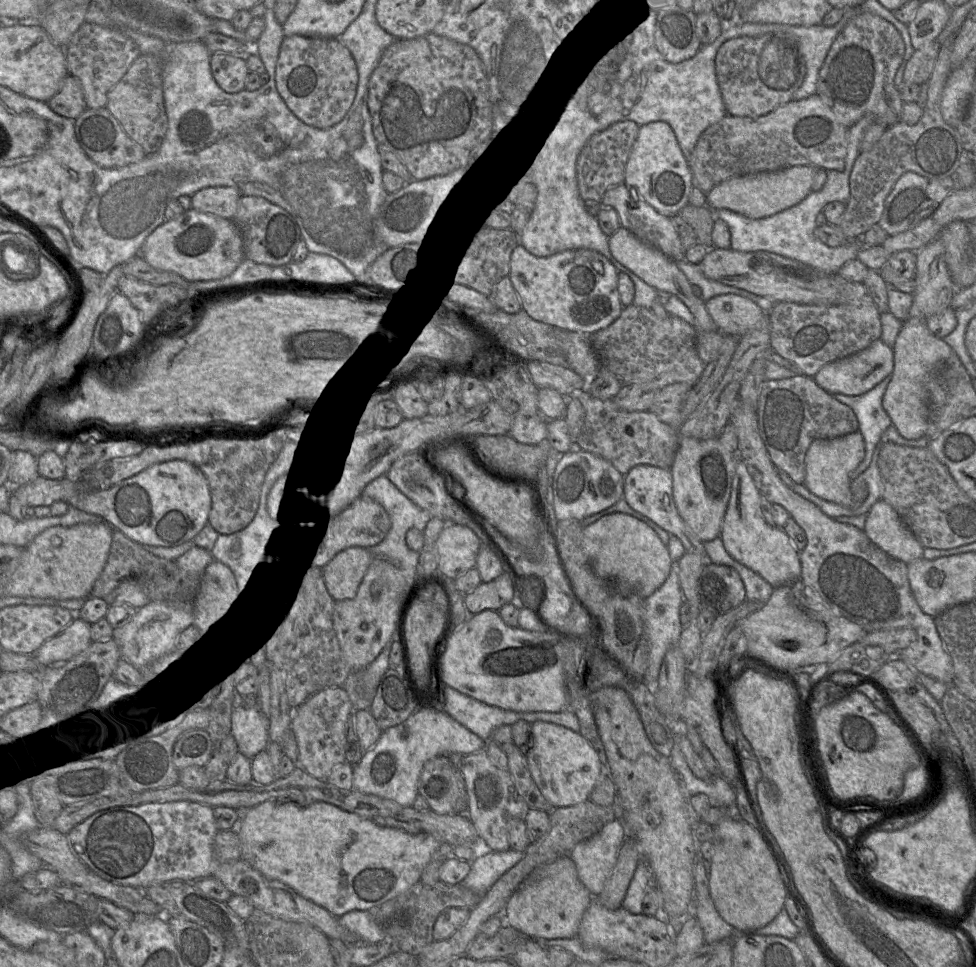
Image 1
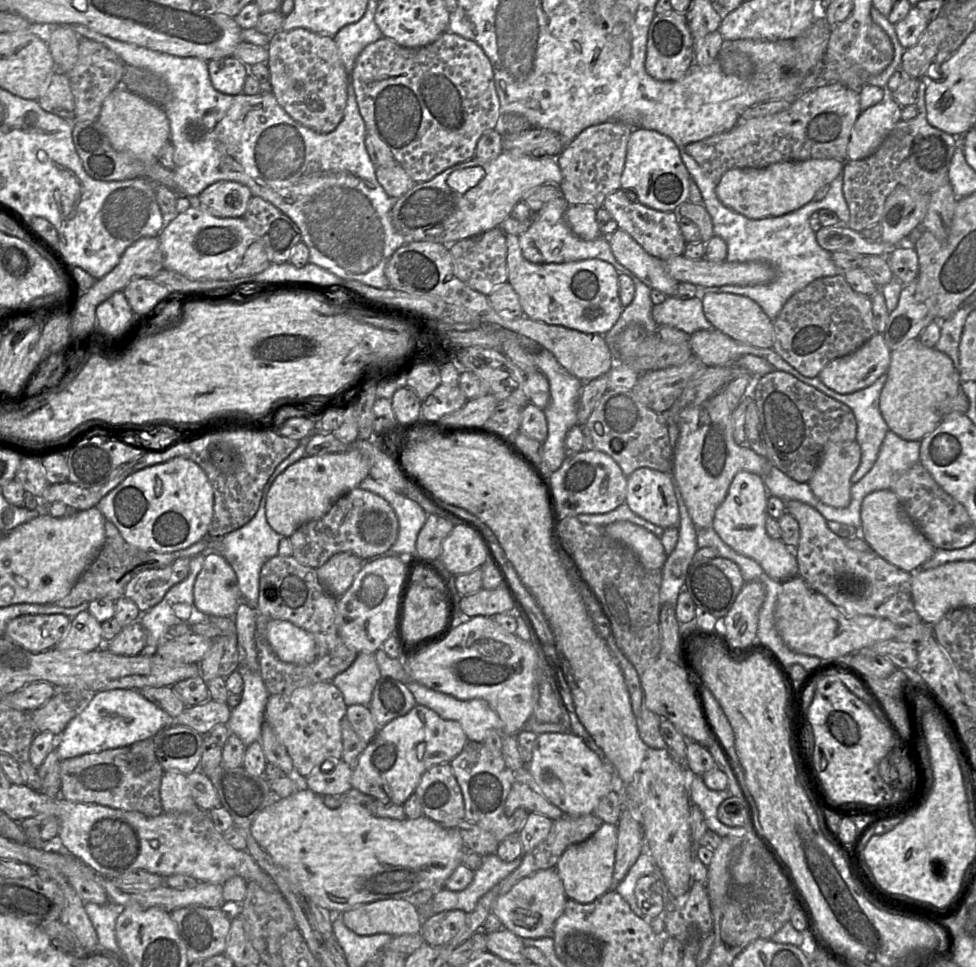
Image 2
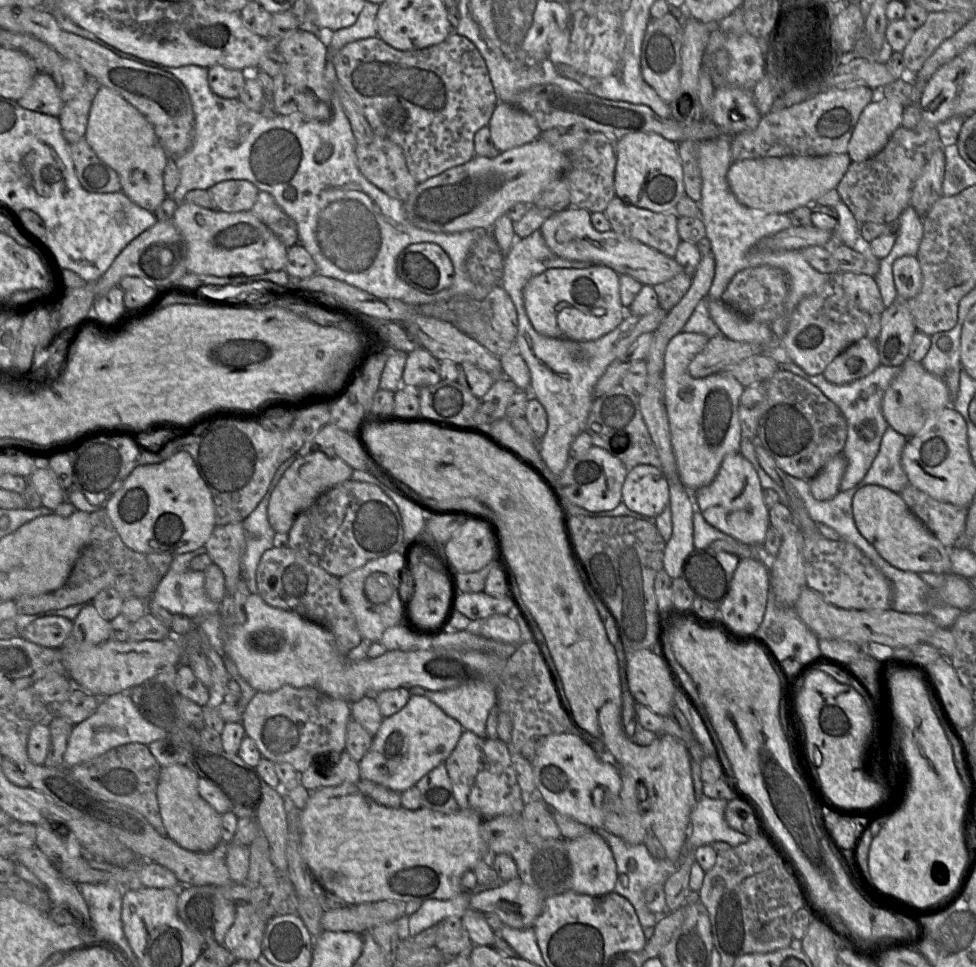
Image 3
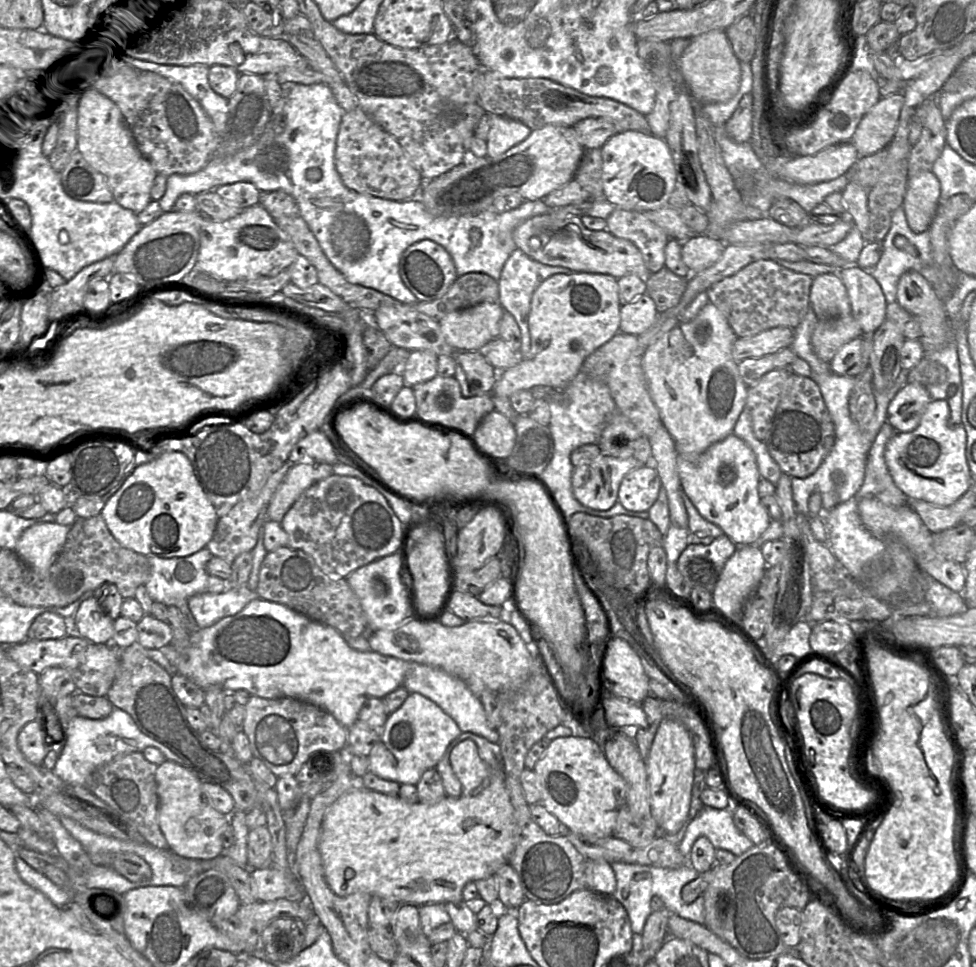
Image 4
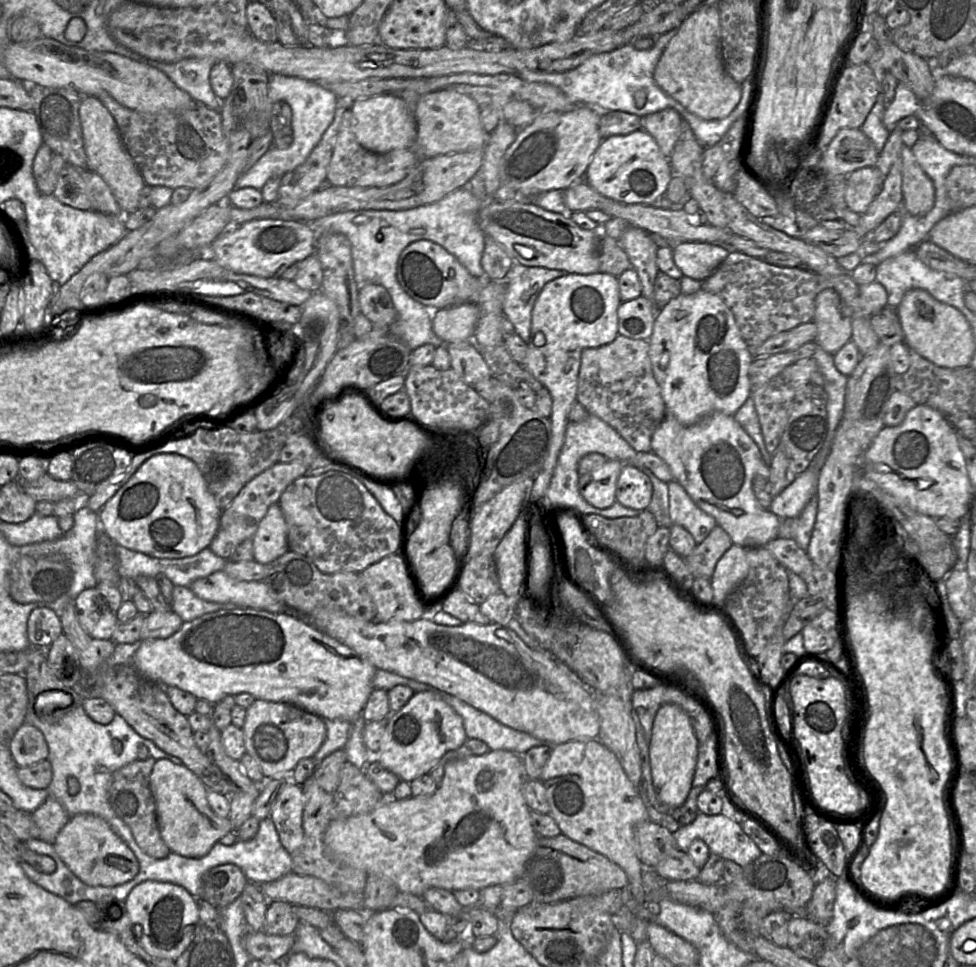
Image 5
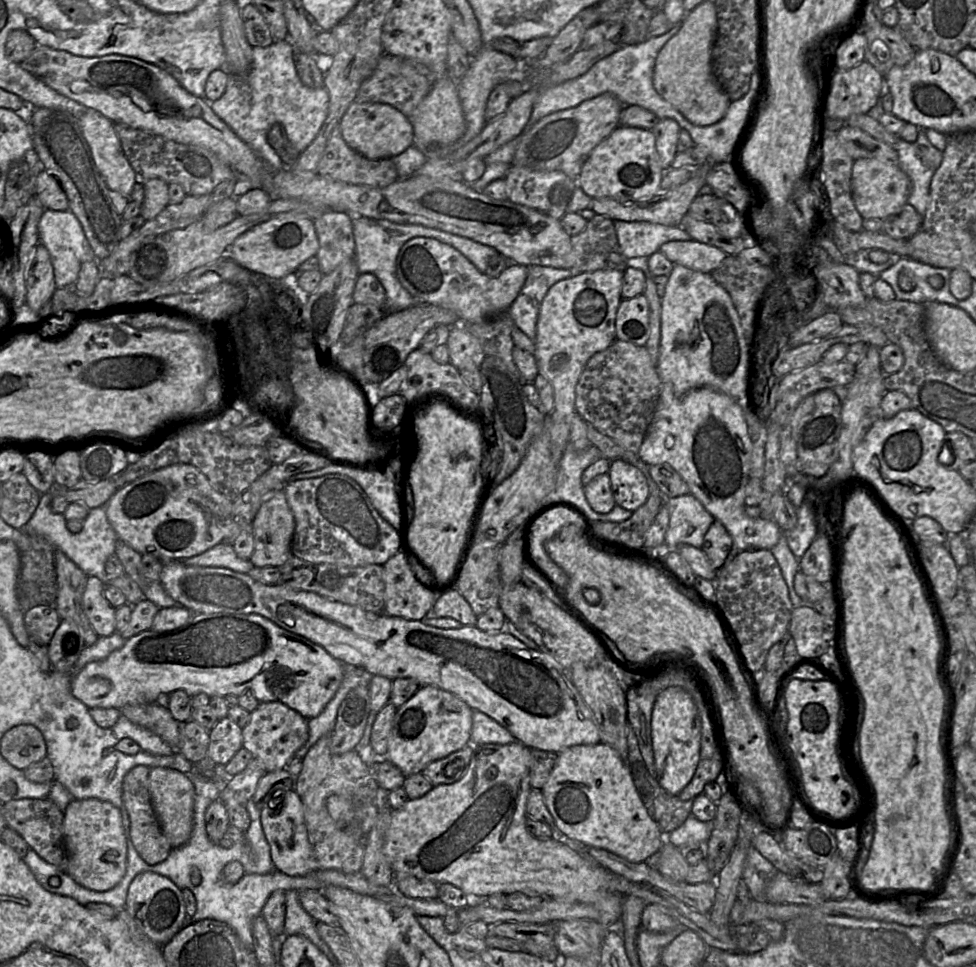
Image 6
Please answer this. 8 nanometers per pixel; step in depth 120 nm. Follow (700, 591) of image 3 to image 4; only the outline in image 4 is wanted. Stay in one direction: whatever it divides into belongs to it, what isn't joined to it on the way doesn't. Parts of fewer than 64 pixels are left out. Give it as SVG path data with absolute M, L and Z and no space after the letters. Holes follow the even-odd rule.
M725 534L709 545L689 544L681 553L677 566L694 586L713 592L725 563L734 554L737 545Z

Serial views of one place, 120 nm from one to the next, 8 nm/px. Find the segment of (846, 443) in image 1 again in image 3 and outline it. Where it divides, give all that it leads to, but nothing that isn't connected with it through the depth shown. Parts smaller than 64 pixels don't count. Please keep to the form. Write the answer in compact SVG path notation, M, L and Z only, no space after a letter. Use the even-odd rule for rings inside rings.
M842 454L836 455L810 481L812 496L818 501L826 501L840 492L840 483L847 466Z

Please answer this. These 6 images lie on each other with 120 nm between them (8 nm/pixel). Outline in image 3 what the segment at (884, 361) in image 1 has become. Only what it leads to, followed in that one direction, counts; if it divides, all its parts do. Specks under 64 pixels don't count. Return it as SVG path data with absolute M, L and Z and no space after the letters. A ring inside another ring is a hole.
M866 336L837 355L822 374L830 383L844 385L869 375L880 365L878 345Z

